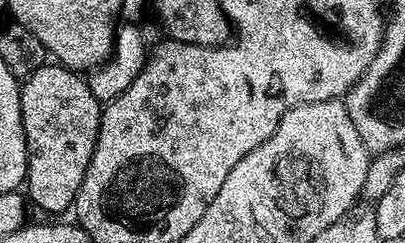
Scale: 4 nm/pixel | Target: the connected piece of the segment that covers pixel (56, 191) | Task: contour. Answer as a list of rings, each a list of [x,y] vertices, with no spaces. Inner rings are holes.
[[[61,64],[40,65],[31,75],[21,83],[22,95],[20,108],[22,109],[22,123],[26,137],[26,180],[25,193],[29,201],[47,210],[47,215],[62,216],[74,205],[74,197],[78,194],[80,184],[90,167],[94,139],[98,136],[100,120],[104,109],[103,103],[92,96],[89,81],[81,73],[69,70]]]

